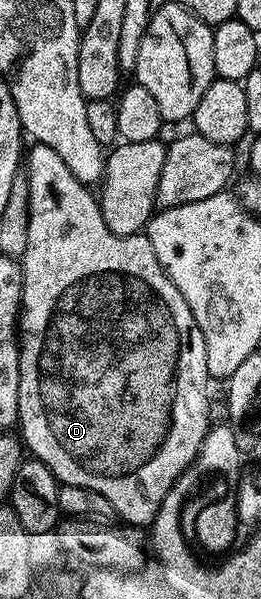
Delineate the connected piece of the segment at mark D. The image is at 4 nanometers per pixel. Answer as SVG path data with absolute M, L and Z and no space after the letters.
M34 145L33 151L28 151L27 166L29 162L29 170L27 169L27 177L29 180L29 223L27 224L27 252L19 261L21 263L21 313L19 315L19 345L21 348L21 359L19 360L19 408L17 409L17 420L19 423L20 437L23 439L23 446L26 451L29 450L36 461L43 463L45 467L51 471L57 478L58 483L67 486L78 486L79 488L87 488L91 492L99 492L99 496L103 496L103 500L107 500L107 504L111 504L114 515L122 523L128 524L133 528L145 528L153 521L153 517L159 512L159 508L163 504L163 500L169 494L169 489L177 482L177 479L186 473L185 469L188 466L192 467L197 461L197 453L201 451L201 444L205 440L205 435L211 429L211 421L209 422L209 385L211 379L207 372L207 348L203 340L203 332L199 332L199 324L195 324L195 316L191 316L191 308L187 308L187 300L183 300L183 296L179 292L179 288L175 288L175 284L165 275L165 269L159 264L159 260L155 256L155 248L151 248L151 240L144 232L132 234L131 236L115 236L115 232L111 232L111 228L107 228L107 224L101 215L101 203L98 195L93 194L86 183L80 182L75 176L71 176L71 168L67 168L67 164L63 164L61 157L46 146Z

